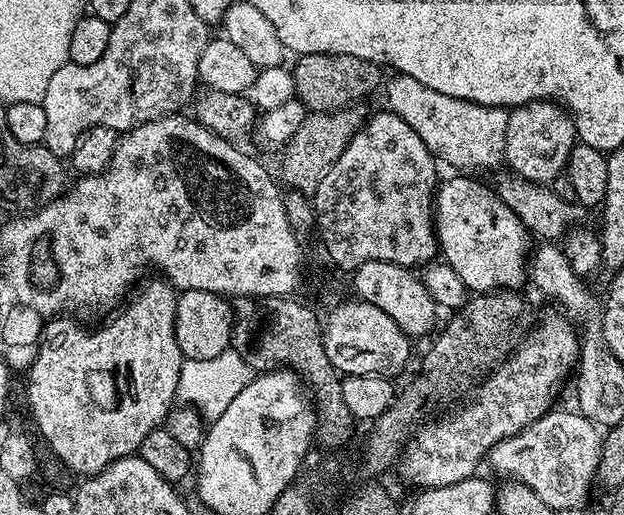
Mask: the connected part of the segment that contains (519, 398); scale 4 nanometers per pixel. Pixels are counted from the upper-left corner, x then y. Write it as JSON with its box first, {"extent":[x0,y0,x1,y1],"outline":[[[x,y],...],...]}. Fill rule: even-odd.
{"extent":[396,313,580,488],"outline":[[[555,313],[548,315],[539,326],[532,327],[526,339],[519,341],[513,347],[515,350],[511,349],[493,371],[481,379],[478,399],[471,406],[438,423],[427,421],[413,431],[396,463],[396,471],[404,481],[417,488],[429,488],[475,477],[477,470],[474,469],[484,462],[497,442],[550,413],[562,381],[569,374],[571,377],[578,363],[580,337],[574,322]]]}

